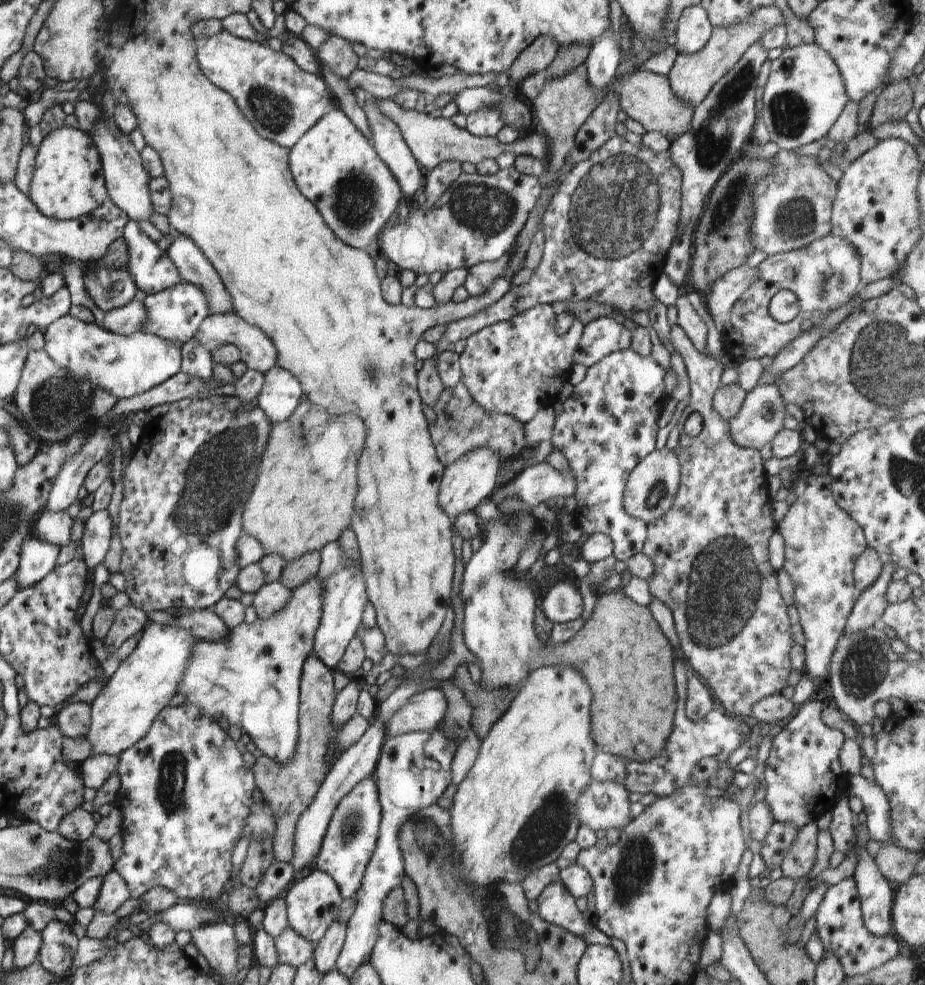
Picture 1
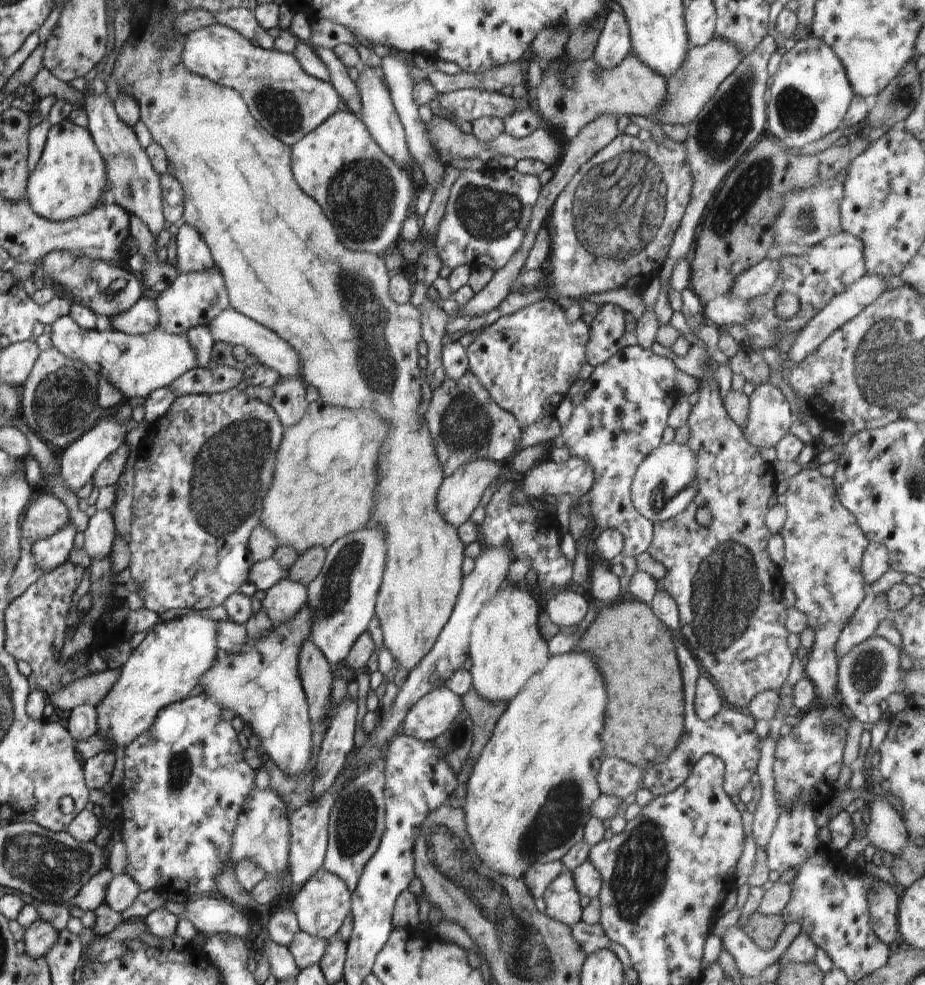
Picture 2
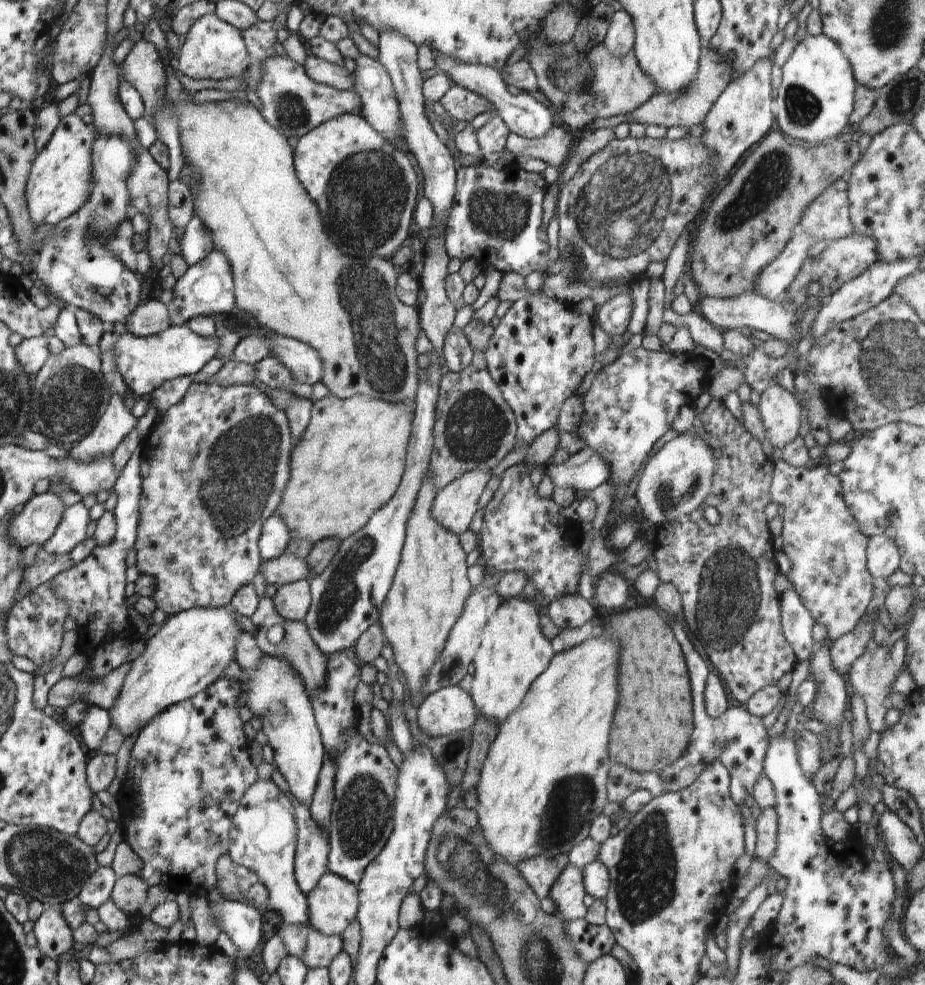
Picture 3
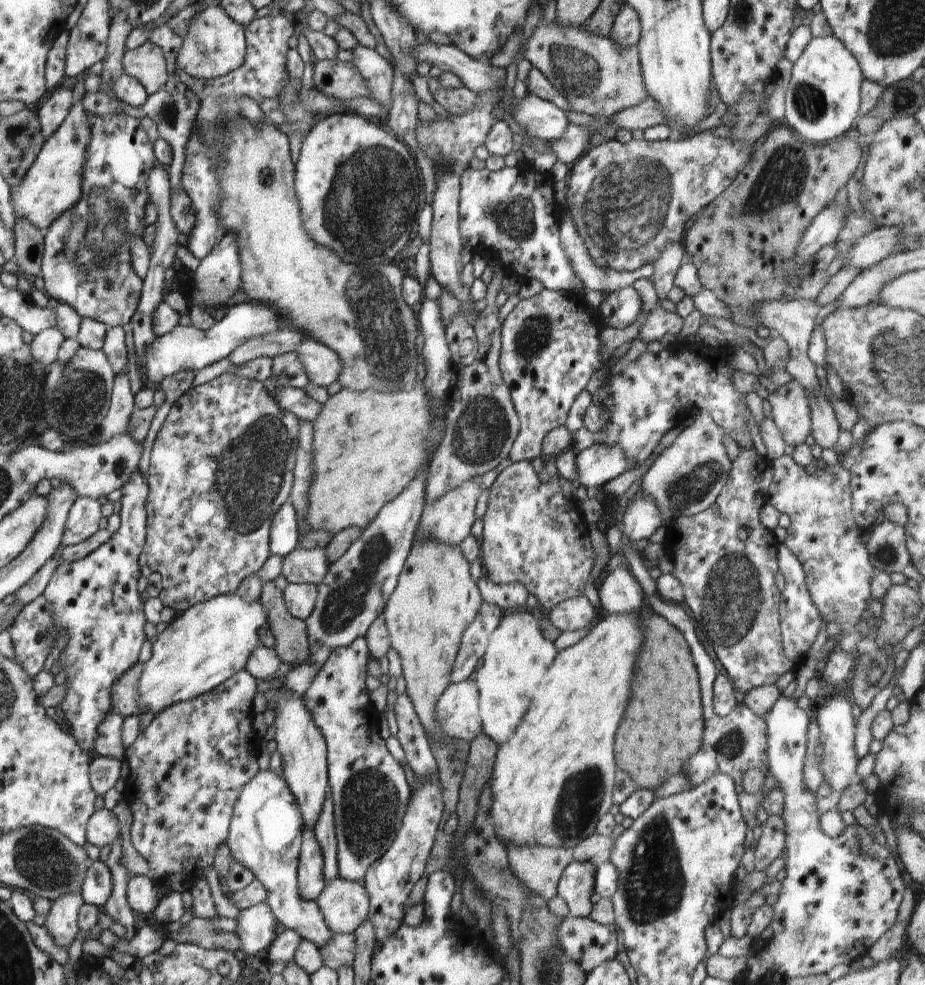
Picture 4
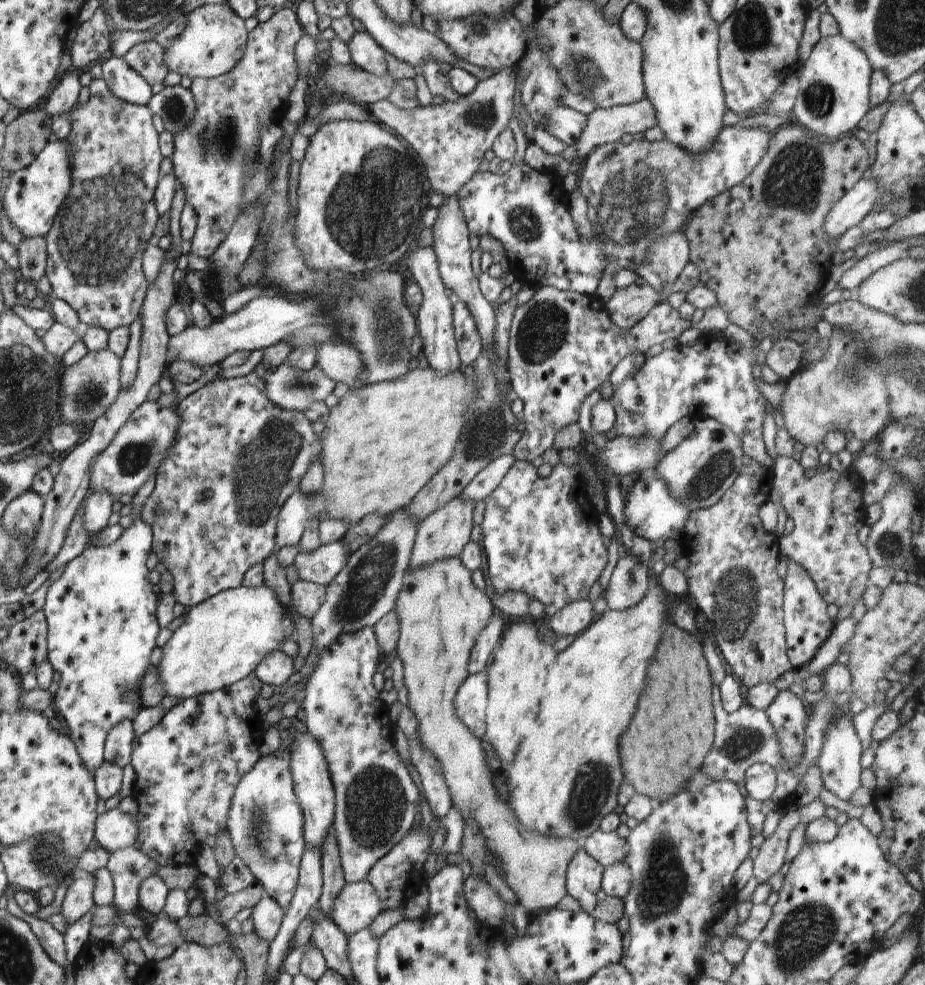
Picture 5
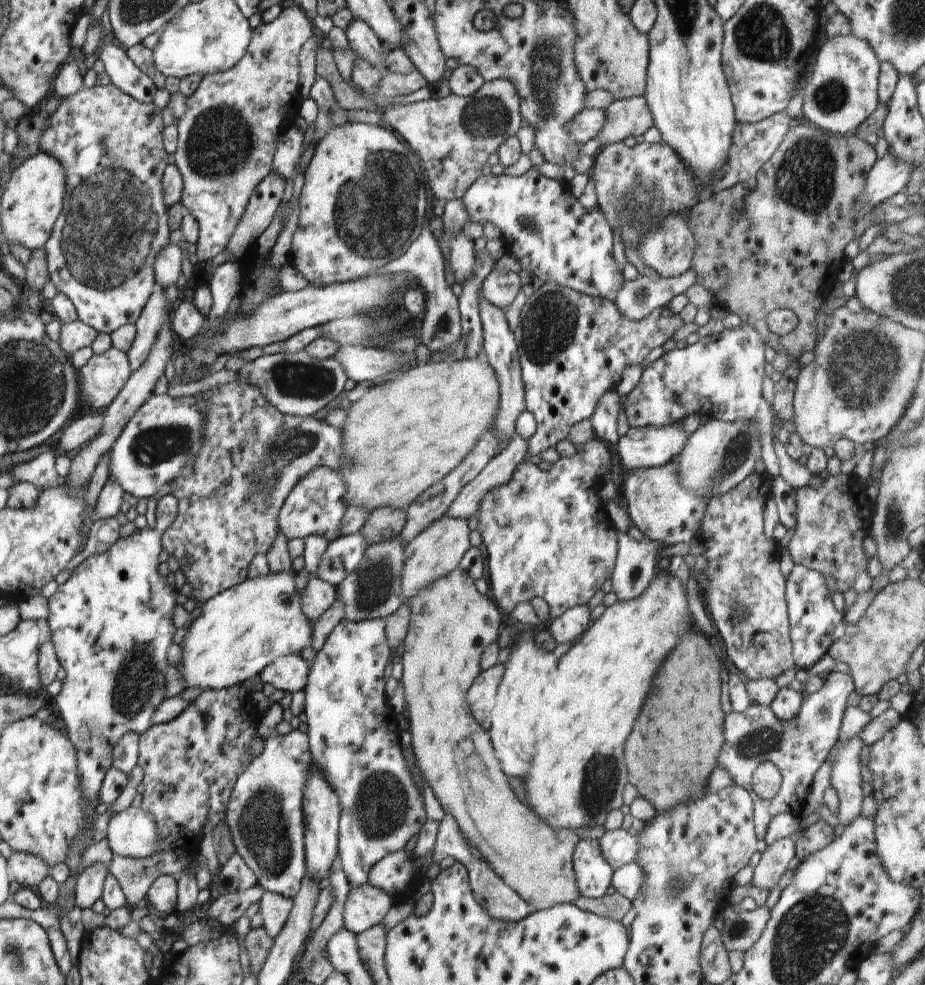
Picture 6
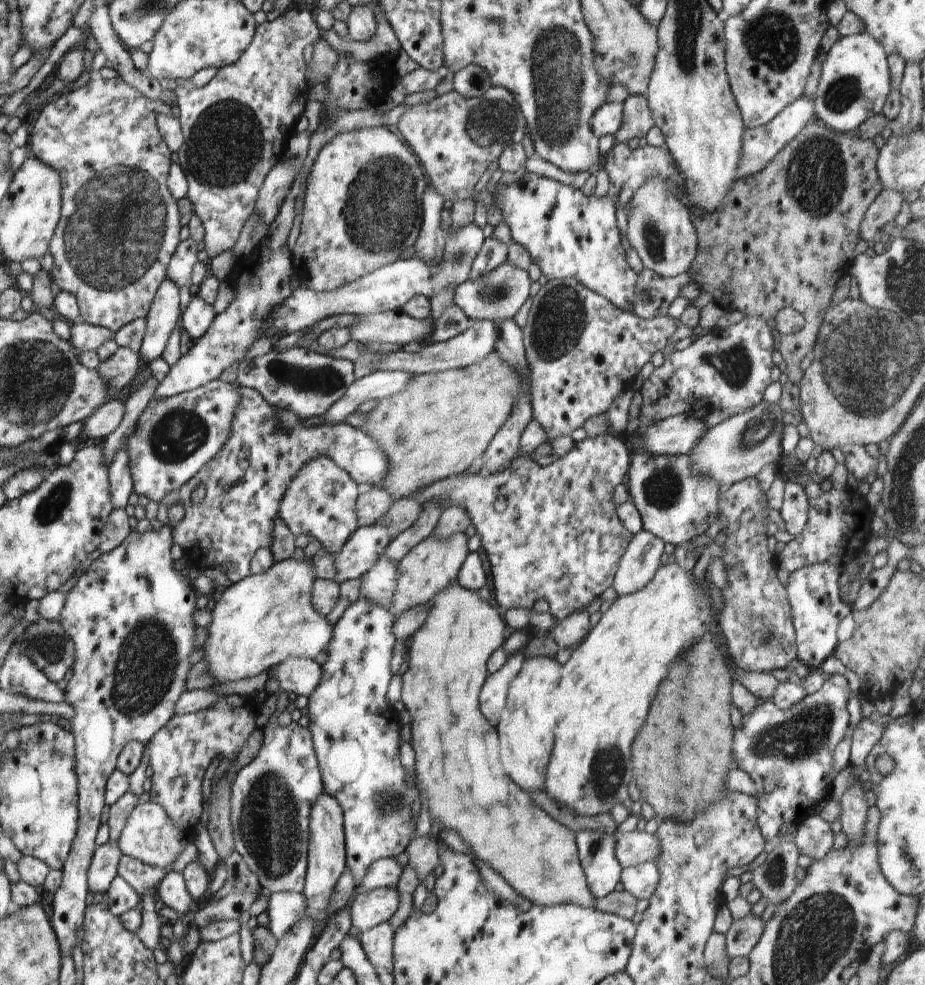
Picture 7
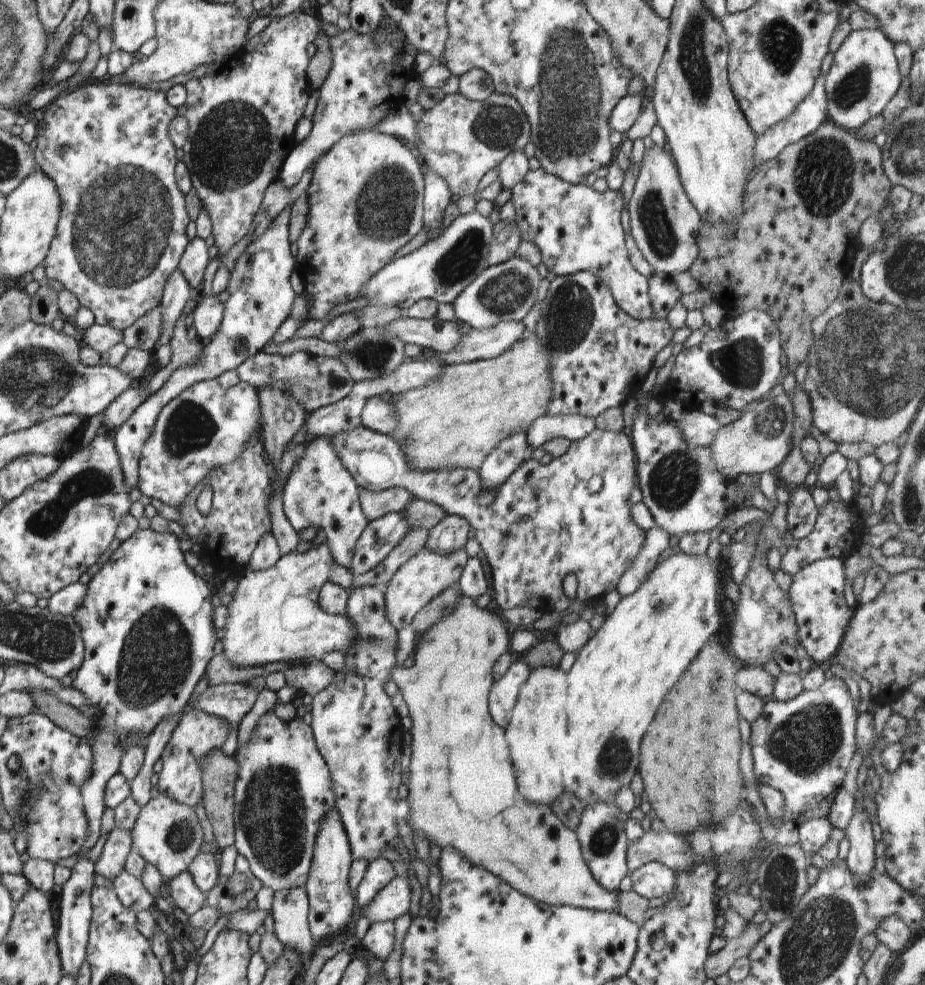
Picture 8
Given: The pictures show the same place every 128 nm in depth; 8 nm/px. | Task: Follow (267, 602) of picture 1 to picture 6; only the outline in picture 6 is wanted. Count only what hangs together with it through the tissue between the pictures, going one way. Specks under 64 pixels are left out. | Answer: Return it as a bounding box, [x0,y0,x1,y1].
[300,577,336,622]

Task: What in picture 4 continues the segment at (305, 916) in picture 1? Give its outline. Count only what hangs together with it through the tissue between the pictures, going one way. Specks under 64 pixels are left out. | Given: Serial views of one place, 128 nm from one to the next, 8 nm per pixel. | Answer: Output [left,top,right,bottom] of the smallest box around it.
[315,877,370,934]

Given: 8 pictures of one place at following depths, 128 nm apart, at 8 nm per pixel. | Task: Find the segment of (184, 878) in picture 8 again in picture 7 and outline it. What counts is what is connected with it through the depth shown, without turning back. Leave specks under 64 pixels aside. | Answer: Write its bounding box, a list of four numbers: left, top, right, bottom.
[156,870,199,917]

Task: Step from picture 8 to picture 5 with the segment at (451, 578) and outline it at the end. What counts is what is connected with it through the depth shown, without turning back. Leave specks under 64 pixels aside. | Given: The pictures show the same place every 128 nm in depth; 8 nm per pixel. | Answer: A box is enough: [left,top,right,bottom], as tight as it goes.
[409,498,475,570]

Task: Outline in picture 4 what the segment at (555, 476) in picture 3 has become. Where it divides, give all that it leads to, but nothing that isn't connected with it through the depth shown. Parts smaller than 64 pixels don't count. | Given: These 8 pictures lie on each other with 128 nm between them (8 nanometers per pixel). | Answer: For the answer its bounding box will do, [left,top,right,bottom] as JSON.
[577,443,630,490]

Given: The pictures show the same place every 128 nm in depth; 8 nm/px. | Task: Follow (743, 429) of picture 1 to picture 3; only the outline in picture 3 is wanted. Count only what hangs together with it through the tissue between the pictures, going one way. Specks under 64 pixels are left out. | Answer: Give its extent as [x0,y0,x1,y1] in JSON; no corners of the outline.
[758,384,803,450]

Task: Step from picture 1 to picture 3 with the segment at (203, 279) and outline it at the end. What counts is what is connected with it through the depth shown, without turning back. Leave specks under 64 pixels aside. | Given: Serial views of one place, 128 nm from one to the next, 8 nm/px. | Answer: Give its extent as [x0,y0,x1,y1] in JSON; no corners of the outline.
[179,215,214,266]

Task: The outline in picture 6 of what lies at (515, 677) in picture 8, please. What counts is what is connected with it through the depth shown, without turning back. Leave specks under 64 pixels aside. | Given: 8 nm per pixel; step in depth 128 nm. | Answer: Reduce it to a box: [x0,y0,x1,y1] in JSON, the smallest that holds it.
[466,663,504,728]

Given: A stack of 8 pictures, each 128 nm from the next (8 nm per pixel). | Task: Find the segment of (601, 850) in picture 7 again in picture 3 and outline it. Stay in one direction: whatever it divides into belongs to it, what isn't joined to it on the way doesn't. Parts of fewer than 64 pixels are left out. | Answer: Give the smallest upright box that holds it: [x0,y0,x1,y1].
[549,865,587,922]

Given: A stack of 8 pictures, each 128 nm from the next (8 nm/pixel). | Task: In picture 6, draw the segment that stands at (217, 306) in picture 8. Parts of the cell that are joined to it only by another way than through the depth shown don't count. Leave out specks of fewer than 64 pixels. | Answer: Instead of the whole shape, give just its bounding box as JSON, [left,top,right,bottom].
[170,300,204,340]

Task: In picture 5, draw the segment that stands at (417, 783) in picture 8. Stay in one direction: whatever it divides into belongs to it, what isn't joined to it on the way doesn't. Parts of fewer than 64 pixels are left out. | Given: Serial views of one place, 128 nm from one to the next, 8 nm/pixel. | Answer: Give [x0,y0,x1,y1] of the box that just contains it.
[394,556,579,914]

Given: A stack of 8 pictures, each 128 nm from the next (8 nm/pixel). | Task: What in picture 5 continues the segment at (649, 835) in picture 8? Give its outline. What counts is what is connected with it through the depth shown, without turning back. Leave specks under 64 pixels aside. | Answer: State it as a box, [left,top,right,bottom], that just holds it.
[585,829,628,868]

